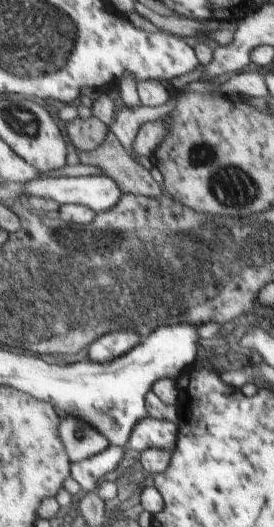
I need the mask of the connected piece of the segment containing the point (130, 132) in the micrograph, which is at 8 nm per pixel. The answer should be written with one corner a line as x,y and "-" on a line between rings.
171,88
172,96
167,102
161,106
136,106
136,108
126,108
123,106
118,114
115,114
114,123
110,126
109,130
112,131
120,144
124,146
124,150
138,163
144,166
146,170
151,170
153,167
153,158
146,158
146,156
134,156
132,144
135,144
135,139
140,130
140,126
147,122
156,120
164,120
166,116
175,108
175,98
173,94
177,91

